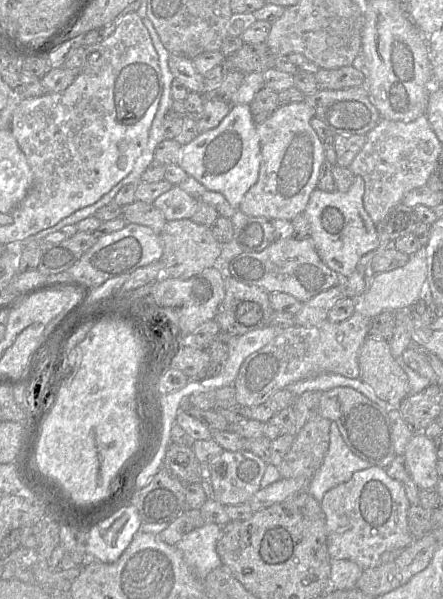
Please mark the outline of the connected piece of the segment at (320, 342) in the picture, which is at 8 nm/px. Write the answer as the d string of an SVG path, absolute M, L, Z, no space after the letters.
M354 311L349 319L340 323L325 320L311 327L294 325L284 329L241 365L233 383L237 405L241 408L256 407L289 384L317 374L334 373L350 379L360 378L359 351L368 337L370 320Z

